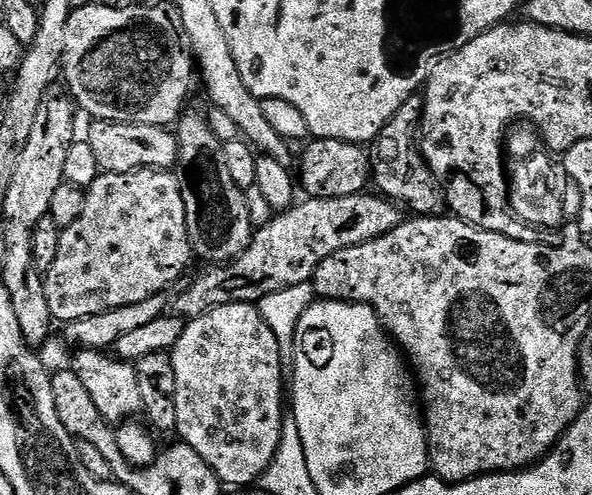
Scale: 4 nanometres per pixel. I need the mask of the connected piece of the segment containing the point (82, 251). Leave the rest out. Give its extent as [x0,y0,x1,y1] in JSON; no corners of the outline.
[43,169,193,323]

